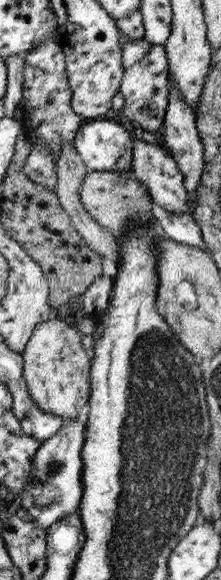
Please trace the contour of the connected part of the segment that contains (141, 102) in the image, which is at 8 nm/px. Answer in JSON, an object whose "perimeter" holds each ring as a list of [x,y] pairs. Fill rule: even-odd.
{"perimeter":[[[120,29],[121,45],[123,45],[123,66],[124,75],[120,83],[120,92],[124,96],[125,104],[120,110],[122,117],[127,121],[138,123],[141,131],[146,130],[152,135],[160,135],[164,128],[164,117],[166,117],[166,109],[168,109],[168,93],[170,93],[170,75],[169,62],[165,53],[165,45],[153,45],[146,39],[130,39],[128,35],[124,35]]]}

